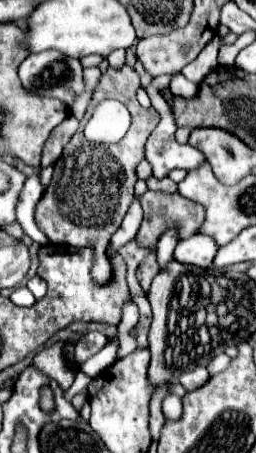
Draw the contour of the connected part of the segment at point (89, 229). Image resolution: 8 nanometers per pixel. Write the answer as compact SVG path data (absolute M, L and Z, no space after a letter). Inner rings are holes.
M124 65L122 69L112 69L102 75L100 83L94 89L92 103L80 121L78 133L70 139L70 143L64 147L64 153L54 163L54 173L50 187L42 195L40 203L36 205L36 223L44 231L51 244L57 246L92 247L96 251L96 263L92 265L92 277L96 283L103 285L110 279L110 263L106 259L106 245L110 237L118 231L132 199L134 199L134 183L136 183L136 165L142 161L142 147L150 135L150 131L158 125L160 113L150 107L144 109L138 99L136 91L140 87L140 75ZM104 99L118 99L122 101L130 115L132 125L130 131L122 137L122 141L114 145L96 145L92 141L86 141L82 135L82 129L86 121L90 119L92 109L104 101Z

